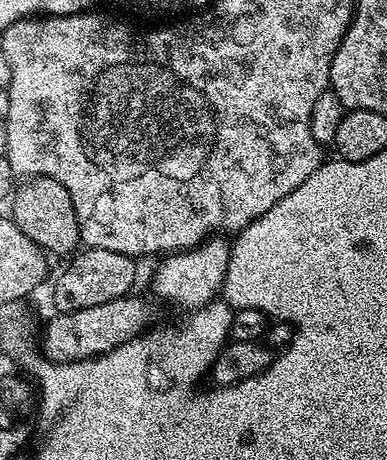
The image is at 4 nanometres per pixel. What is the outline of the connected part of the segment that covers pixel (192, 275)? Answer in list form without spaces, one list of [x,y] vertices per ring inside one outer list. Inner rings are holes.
[[[213,235],[194,249],[165,256],[152,277],[152,289],[164,301],[173,301],[180,309],[195,311],[211,305],[224,287],[224,276],[230,259],[230,245],[223,236]]]

